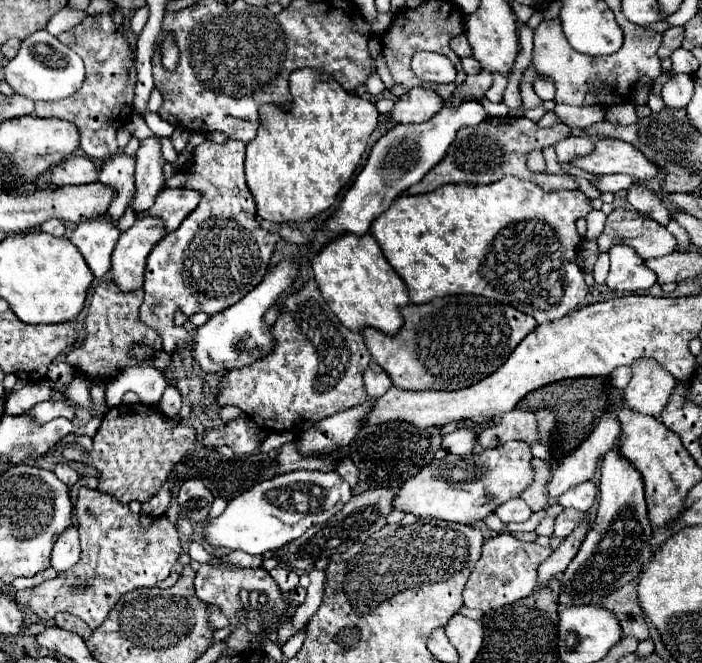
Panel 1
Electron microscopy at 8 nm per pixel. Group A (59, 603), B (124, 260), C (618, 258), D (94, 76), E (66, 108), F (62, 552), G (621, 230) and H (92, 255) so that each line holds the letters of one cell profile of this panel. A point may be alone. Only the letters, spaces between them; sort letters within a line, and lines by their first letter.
A
B
C
D E
F
G
H

